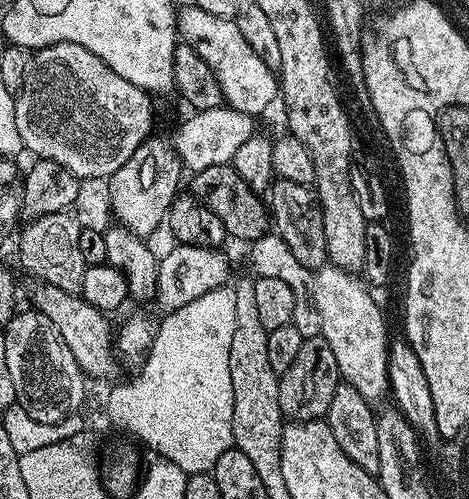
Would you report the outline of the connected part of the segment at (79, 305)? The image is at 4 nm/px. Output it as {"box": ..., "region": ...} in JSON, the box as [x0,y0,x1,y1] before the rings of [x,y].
{"box":[32,284,116,379],"region":[[[46,284],[35,286],[32,295],[33,306],[44,313],[56,329],[64,337],[64,345],[72,349],[72,357],[80,365],[82,374],[87,377],[95,375],[98,379],[106,379],[114,371],[114,359],[116,351],[112,346],[112,325],[105,314],[96,310],[92,305],[85,303],[77,294],[64,289],[56,289],[55,286]]]}

